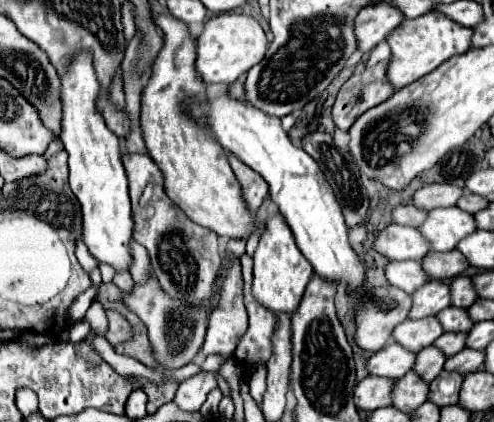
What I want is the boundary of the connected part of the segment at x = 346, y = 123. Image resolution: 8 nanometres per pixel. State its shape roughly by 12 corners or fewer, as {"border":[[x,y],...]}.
{"border":[[387,63],[353,73],[339,89],[333,121],[347,131],[361,113],[393,95]]}

